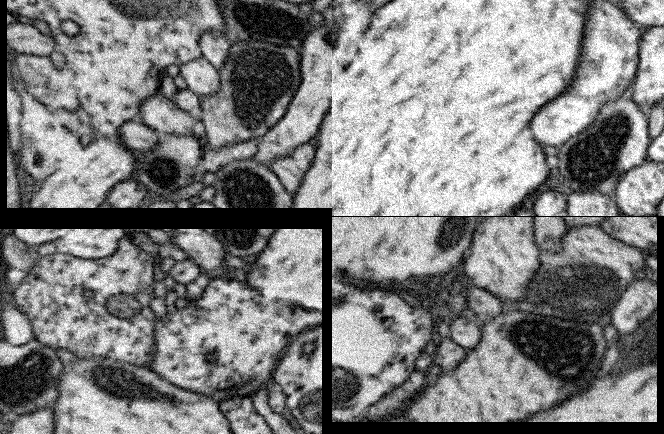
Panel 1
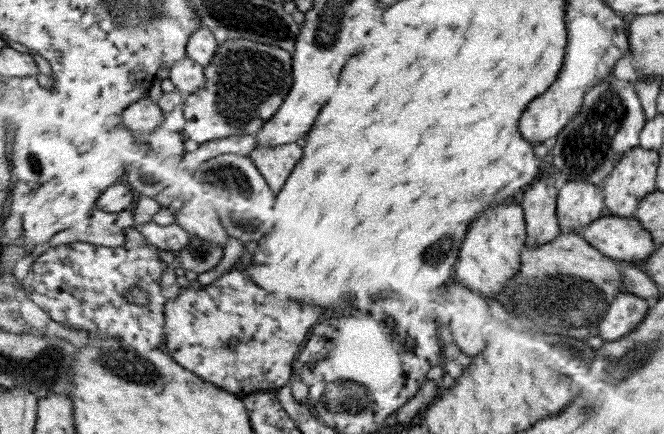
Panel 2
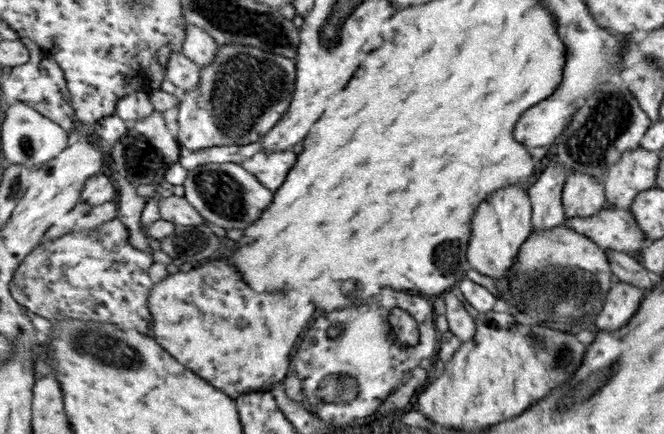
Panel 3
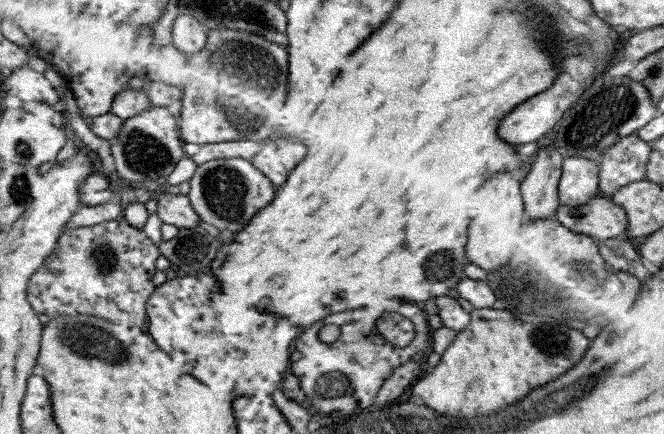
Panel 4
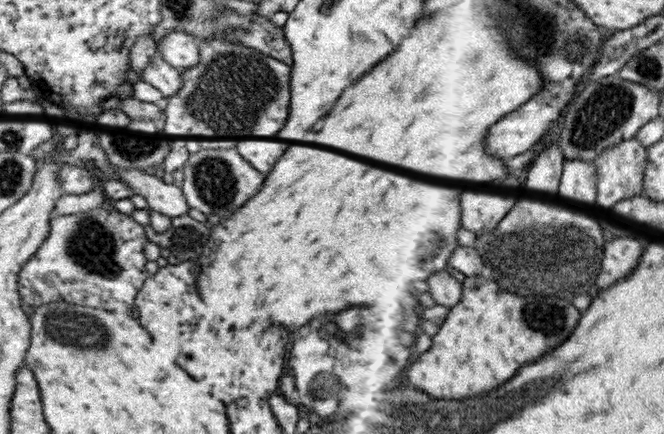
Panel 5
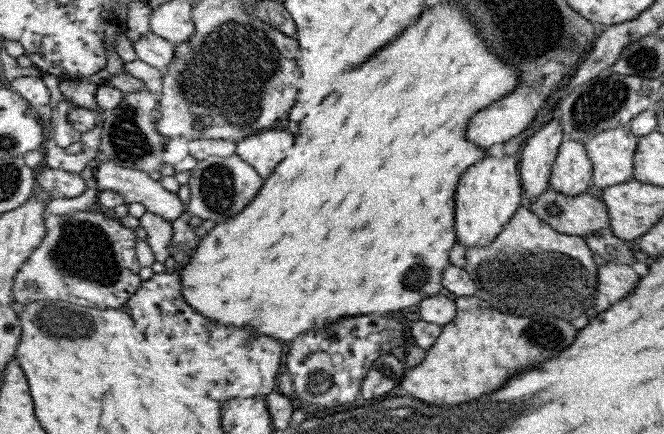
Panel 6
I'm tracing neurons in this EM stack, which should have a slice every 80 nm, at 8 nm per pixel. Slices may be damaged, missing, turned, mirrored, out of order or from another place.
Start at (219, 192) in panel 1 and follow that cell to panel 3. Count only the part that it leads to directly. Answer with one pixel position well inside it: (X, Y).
(224, 192)

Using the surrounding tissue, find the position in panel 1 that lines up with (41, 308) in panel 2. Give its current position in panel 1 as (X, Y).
(24, 318)

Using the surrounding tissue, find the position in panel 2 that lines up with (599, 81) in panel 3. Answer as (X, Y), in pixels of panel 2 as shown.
(595, 65)

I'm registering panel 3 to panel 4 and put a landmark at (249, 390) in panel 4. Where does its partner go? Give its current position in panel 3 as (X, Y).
(251, 390)

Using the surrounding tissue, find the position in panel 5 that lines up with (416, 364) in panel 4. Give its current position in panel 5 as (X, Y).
(414, 354)

